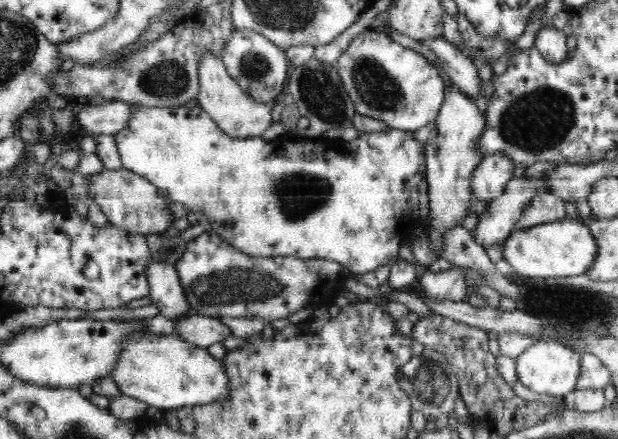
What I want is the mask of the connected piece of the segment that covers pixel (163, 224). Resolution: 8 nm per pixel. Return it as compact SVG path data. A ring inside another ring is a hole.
M104 169L98 174L90 176L92 180L88 190L89 198L94 204L100 206L106 218L114 222L114 226L128 230L133 234L150 235L150 233L162 233L176 219L170 209L168 201L160 197L160 190L144 177L138 176L130 169L108 170Z

